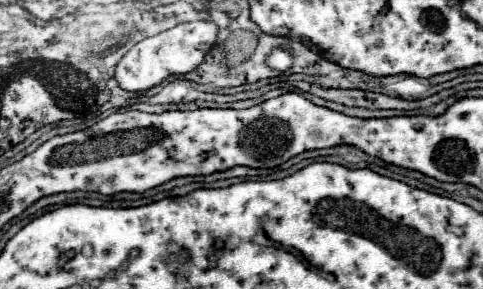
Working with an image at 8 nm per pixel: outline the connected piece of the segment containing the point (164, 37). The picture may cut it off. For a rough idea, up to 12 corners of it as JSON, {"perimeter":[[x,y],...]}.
{"perimeter":[[214,22],[144,38],[118,62],[130,92],[192,72],[216,44]]}

